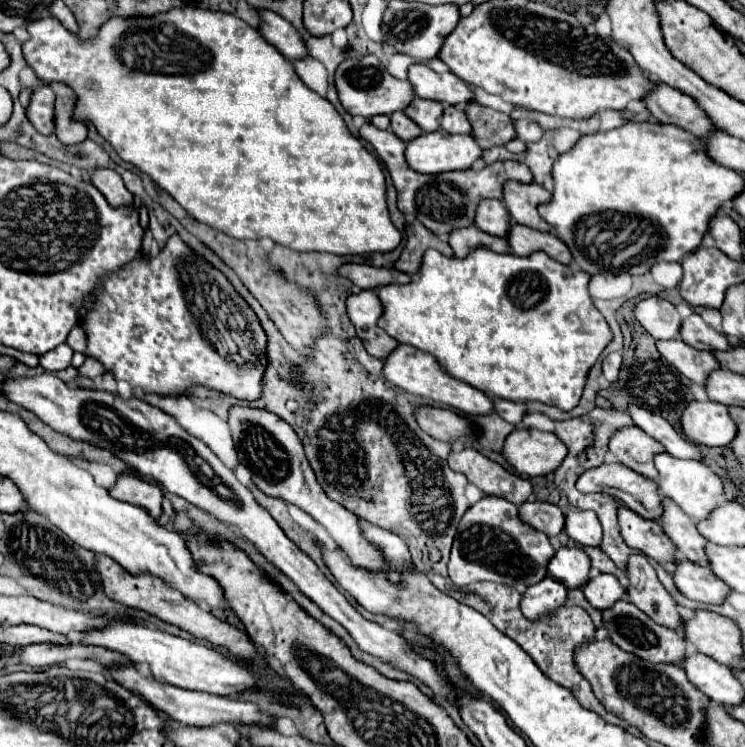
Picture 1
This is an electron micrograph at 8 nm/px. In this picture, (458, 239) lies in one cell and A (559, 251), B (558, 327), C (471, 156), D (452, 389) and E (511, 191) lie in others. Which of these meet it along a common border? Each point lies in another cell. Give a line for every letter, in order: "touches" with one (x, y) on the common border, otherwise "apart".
A: touches (508, 244)
B: touches (480, 247)
C: apart
D: apart
E: apart

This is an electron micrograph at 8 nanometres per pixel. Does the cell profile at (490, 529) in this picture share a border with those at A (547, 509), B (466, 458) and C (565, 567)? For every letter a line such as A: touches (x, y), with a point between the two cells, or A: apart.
A: touches (528, 524)
B: touches (503, 497)
C: touches (547, 563)

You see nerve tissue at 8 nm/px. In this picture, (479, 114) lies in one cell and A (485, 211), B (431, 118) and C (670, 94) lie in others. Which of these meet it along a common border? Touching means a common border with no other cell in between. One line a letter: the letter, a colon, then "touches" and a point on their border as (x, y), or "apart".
A: apart
B: apart
C: apart

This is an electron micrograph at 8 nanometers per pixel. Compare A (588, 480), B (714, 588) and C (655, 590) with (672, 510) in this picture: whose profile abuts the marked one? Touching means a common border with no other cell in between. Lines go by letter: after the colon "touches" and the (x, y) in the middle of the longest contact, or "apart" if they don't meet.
A: touches (661, 508)
B: touches (692, 561)
C: apart

